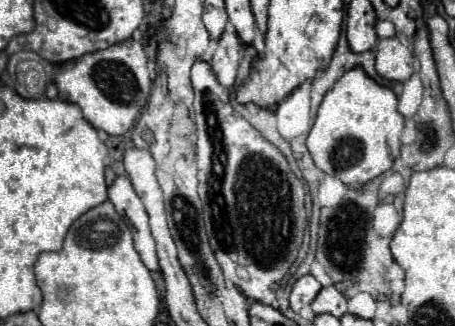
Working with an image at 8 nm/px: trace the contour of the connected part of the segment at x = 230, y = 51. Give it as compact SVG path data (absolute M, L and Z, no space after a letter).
M226 31L222 35L222 39L218 41L216 53L212 57L212 71L218 79L218 83L222 87L226 87L228 91L234 87L236 83L236 75L238 75L238 63L240 63L240 39L234 31Z

